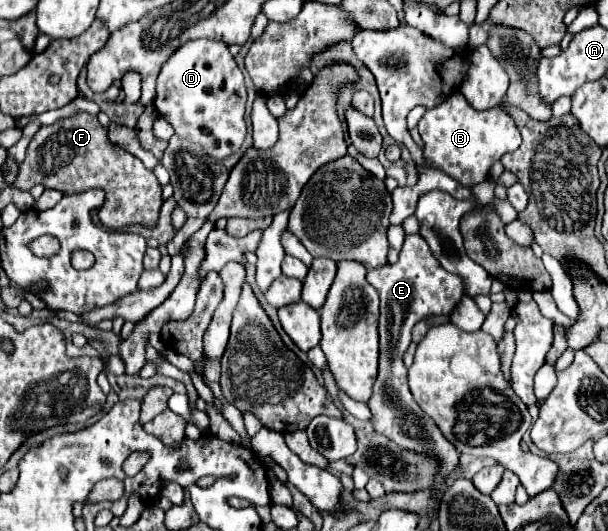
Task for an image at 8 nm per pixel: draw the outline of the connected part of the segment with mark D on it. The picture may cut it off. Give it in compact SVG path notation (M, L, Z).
M199 38L181 44L161 66L153 106L173 126L175 136L199 144L211 158L225 160L245 142L245 102L243 74L229 48L219 40Z

